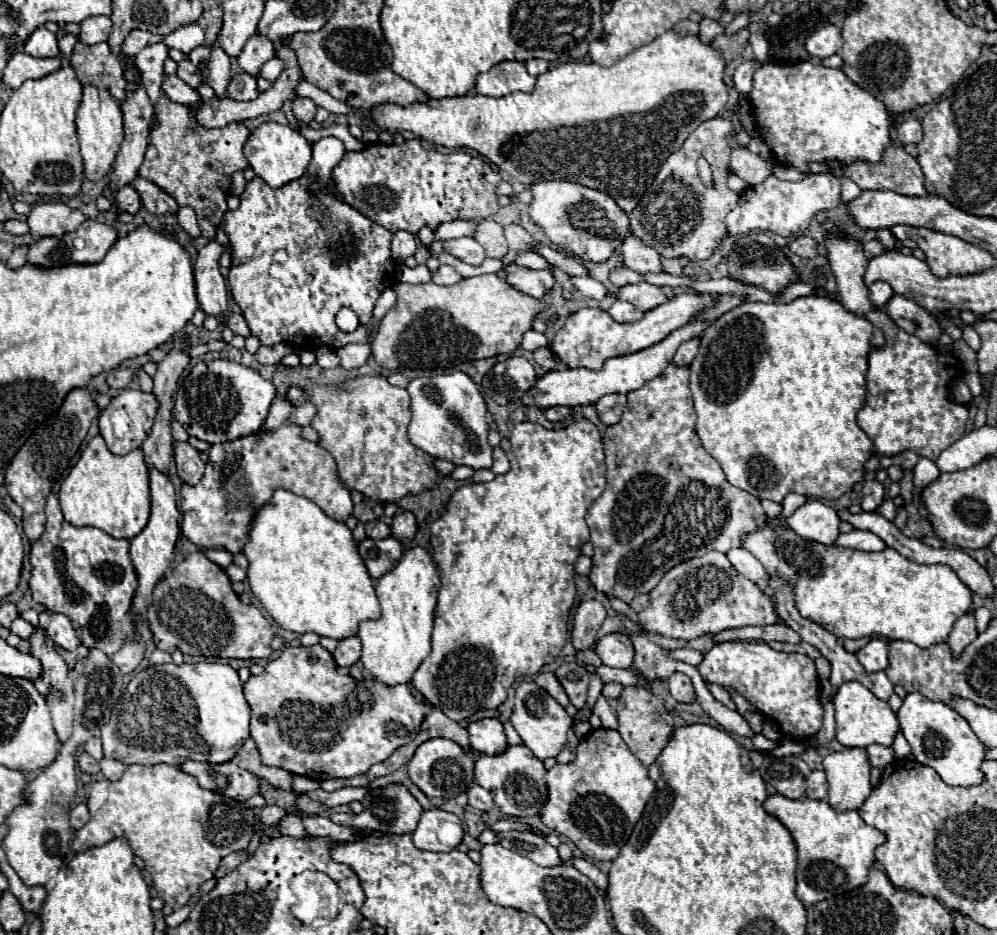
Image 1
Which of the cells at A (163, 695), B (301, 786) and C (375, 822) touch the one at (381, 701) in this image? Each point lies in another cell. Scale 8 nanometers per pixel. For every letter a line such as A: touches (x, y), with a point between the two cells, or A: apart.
A: touches (250, 709)
B: touches (307, 776)
C: apart

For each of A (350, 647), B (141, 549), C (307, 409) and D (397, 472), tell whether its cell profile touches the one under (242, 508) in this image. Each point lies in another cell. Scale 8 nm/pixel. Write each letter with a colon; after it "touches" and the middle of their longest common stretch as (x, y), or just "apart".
A: apart
B: touches (179, 521)
C: touches (294, 422)
D: touches (336, 466)

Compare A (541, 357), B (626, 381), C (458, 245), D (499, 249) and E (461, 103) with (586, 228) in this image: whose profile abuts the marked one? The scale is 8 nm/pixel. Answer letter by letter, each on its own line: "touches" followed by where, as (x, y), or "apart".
A: apart
B: apart
C: apart
D: apart
E: touches (585, 186)

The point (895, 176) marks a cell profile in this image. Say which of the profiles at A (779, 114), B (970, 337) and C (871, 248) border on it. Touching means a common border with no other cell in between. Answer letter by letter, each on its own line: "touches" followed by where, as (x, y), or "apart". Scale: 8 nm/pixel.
A: touches (862, 160)
B: apart
C: apart

